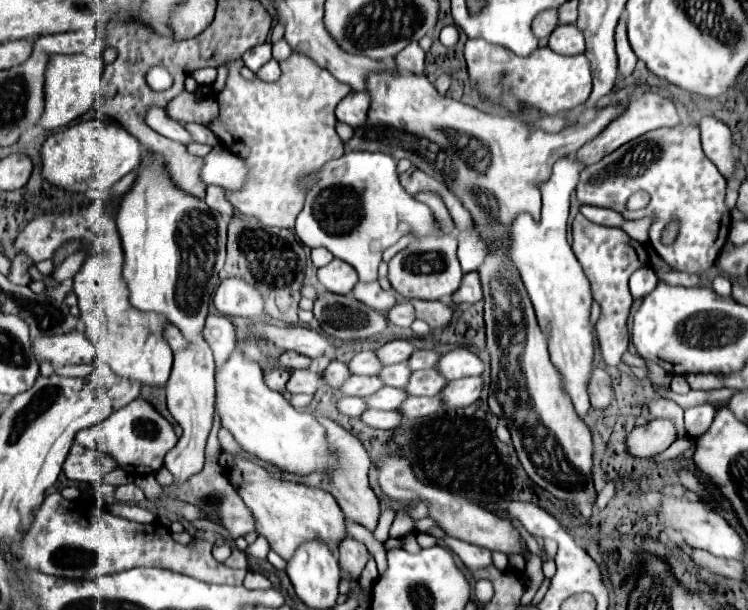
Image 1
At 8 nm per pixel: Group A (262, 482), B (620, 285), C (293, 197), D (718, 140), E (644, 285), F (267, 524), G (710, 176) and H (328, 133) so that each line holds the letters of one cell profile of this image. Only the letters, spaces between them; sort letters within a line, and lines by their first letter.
A F
B
C H
D
E
G

